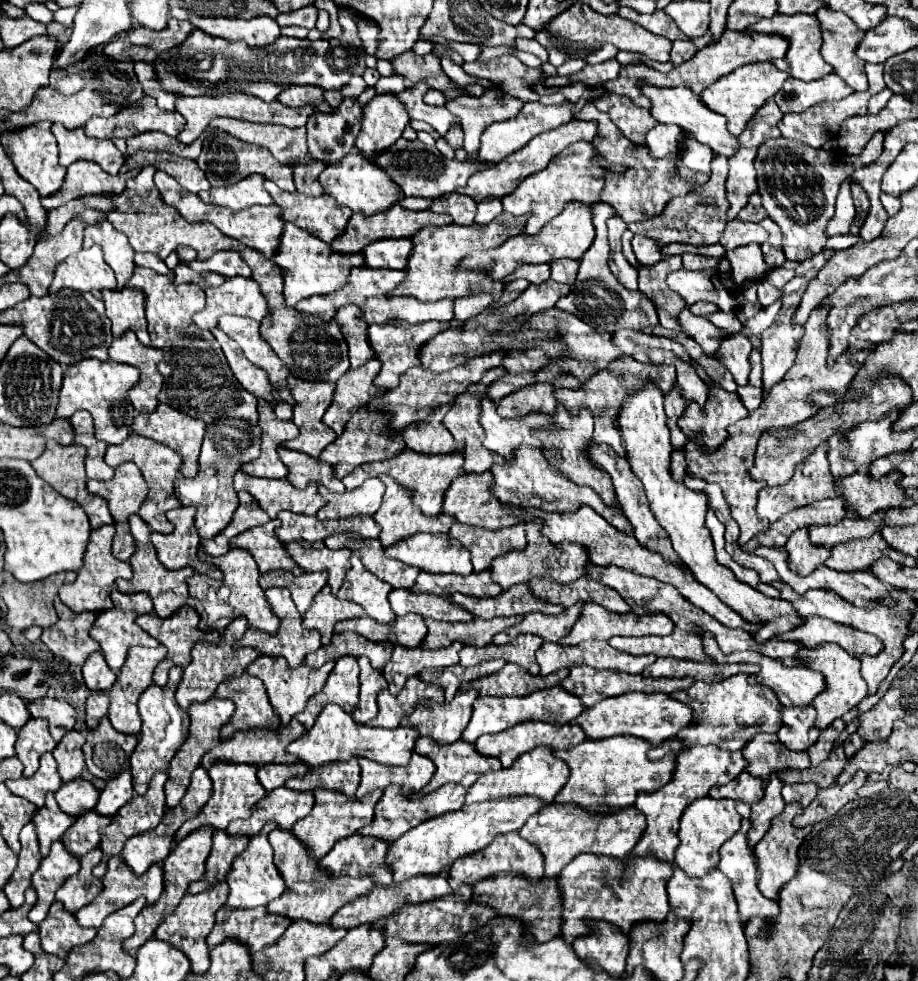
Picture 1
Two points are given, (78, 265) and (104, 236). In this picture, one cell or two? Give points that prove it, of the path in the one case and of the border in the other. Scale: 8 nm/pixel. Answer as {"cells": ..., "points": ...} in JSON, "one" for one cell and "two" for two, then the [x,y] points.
{"cells":"two","points":[[91,246],[98,244],[102,248],[105,262],[111,267],[111,270],[114,272],[117,281],[116,289]]}

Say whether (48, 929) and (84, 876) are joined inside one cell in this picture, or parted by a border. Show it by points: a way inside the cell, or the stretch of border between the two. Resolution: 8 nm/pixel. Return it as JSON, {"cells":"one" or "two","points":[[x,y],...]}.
{"cells":"two","points":[[56,901],[63,903],[63,908],[67,912],[70,912],[72,915],[76,915]]}

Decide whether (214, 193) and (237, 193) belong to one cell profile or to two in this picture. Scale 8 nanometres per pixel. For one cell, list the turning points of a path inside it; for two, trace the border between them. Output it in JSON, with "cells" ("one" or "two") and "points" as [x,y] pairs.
{"cells":"one","points":[[229,194]]}

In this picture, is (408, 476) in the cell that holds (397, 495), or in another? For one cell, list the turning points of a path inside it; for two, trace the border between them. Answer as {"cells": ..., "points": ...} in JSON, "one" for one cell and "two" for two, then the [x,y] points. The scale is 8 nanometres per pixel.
{"cells":"two","points":[[379,477],[386,474],[395,482],[407,488],[411,493],[412,503],[423,513],[423,516],[433,517],[442,513]]}

